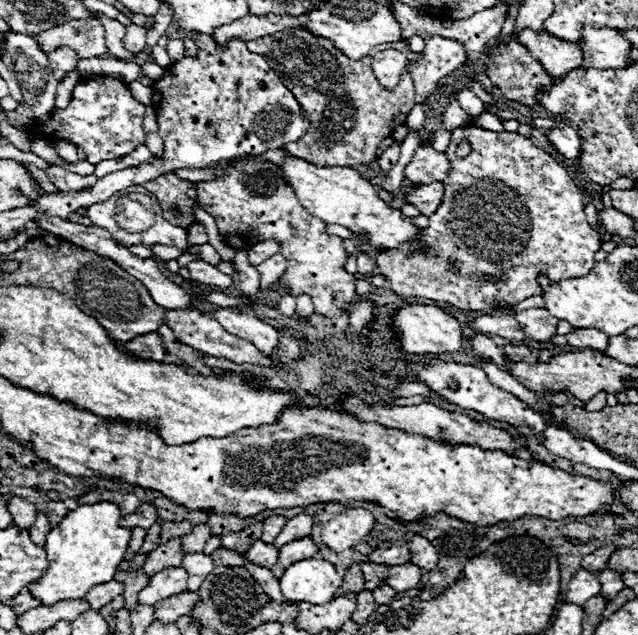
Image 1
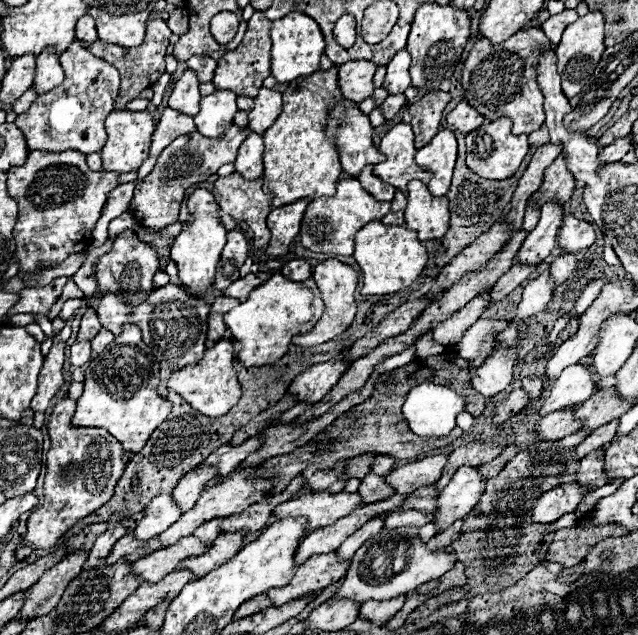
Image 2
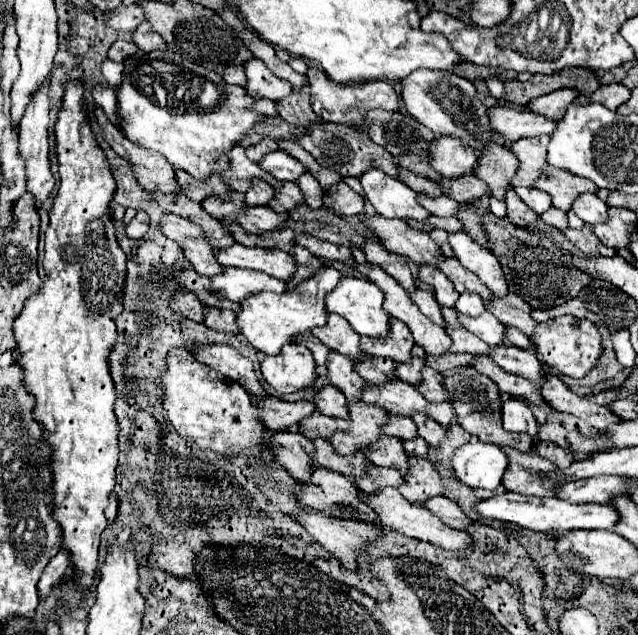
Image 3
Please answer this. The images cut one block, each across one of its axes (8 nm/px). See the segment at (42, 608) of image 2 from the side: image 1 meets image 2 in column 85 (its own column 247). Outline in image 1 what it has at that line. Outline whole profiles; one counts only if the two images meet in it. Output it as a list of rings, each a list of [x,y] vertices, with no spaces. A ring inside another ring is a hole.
[[[258,540],[258,542],[254,542],[250,546],[250,550],[244,552],[244,560],[252,562],[252,564],[260,564],[262,568],[272,570],[272,566],[278,560],[278,548],[274,548],[272,544],[266,544],[262,540]]]

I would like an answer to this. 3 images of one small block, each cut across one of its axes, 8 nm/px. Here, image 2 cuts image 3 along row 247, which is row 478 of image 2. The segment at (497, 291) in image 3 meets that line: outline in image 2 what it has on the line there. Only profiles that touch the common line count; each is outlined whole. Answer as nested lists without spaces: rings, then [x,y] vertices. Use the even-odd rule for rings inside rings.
[[[462,466],[450,478],[442,494],[436,498],[436,510],[432,512],[432,524],[436,532],[448,528],[454,520],[464,518],[480,500],[486,480],[480,478],[474,466]]]

